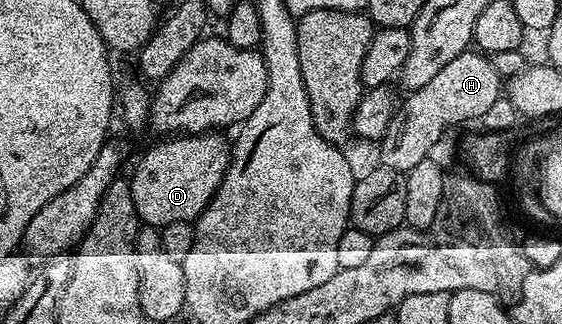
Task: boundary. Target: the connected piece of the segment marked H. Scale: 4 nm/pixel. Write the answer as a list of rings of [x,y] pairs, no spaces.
[[[469,51],[450,59],[426,87],[418,87],[399,102],[396,113],[386,127],[386,135],[378,142],[383,168],[407,175],[418,163],[433,156],[432,148],[444,137],[451,125],[463,121],[479,122],[494,102],[502,97],[502,78],[494,71],[491,60],[479,51]]]

